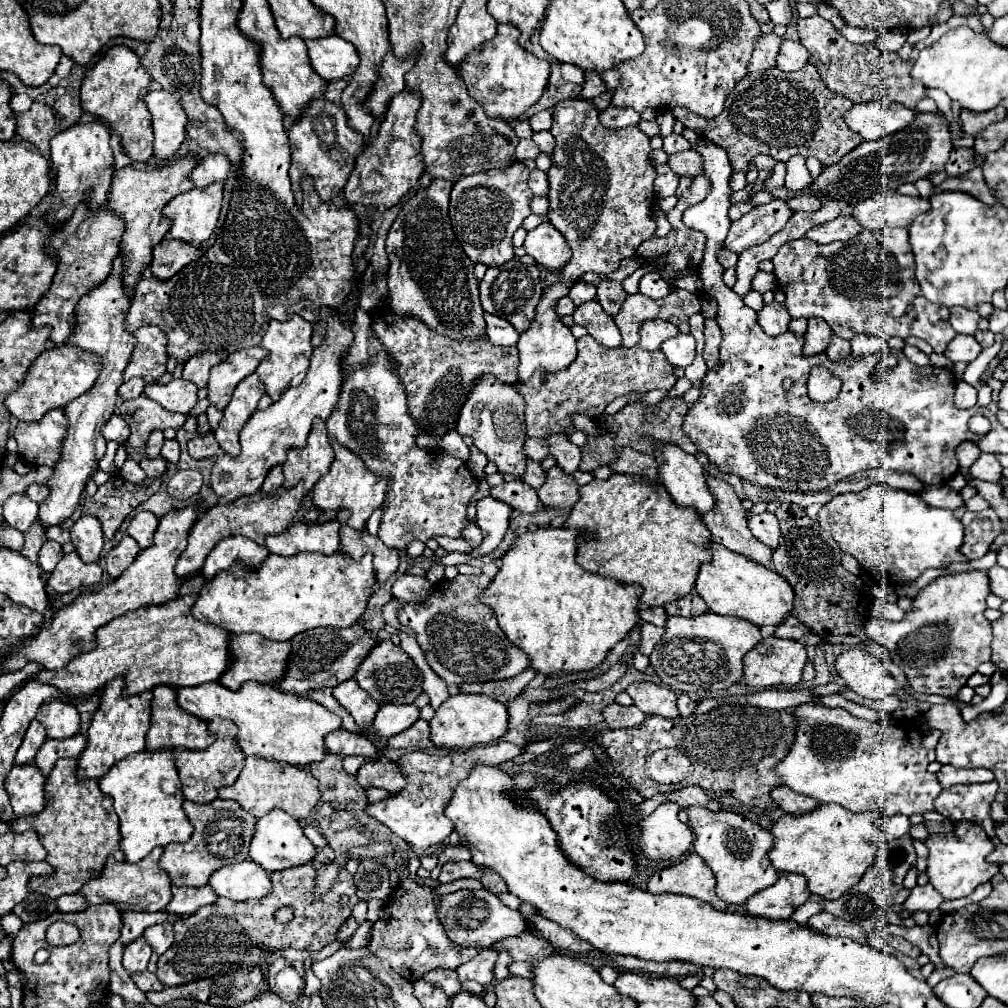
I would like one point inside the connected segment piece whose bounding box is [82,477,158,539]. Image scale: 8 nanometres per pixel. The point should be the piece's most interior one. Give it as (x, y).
(113, 501)

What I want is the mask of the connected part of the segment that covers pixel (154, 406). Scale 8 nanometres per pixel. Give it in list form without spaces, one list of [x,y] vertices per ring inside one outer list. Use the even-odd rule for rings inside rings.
[[[140,395],[132,401],[124,401],[120,407],[120,415],[124,421],[130,425],[130,437],[126,439],[124,447],[140,449],[148,441],[148,435],[152,431],[164,431],[168,427],[180,429],[186,421],[186,415],[180,413],[170,413],[160,407],[160,403]]]

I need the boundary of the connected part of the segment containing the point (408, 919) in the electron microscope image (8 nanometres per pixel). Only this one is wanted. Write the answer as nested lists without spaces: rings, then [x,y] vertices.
[[[402,877],[396,891],[390,893],[390,899],[382,907],[380,919],[372,925],[372,939],[366,949],[378,959],[386,959],[396,973],[410,981],[416,981],[426,971],[438,967],[456,969],[458,965],[476,957],[480,951],[456,947],[456,943],[448,939],[436,915],[436,899],[438,895],[430,887],[422,887],[408,877]]]

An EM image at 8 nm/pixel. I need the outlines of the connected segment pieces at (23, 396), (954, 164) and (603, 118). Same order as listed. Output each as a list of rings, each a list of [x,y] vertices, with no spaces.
[[[60,345],[44,351],[30,367],[24,383],[18,391],[6,397],[4,405],[8,411],[18,419],[26,423],[40,421],[48,411],[52,409],[64,409],[72,399],[80,397],[88,391],[88,387],[94,385],[96,377],[100,373],[100,357],[90,353],[80,353],[78,347],[72,345]]]
[[[954,149],[950,155],[950,161],[946,163],[946,173],[952,177],[958,177],[972,171],[972,167],[978,167],[974,149]]]
[[[608,107],[606,111],[600,113],[600,123],[608,129],[624,129],[630,125],[638,125],[640,113],[632,109],[620,109],[620,107]]]

